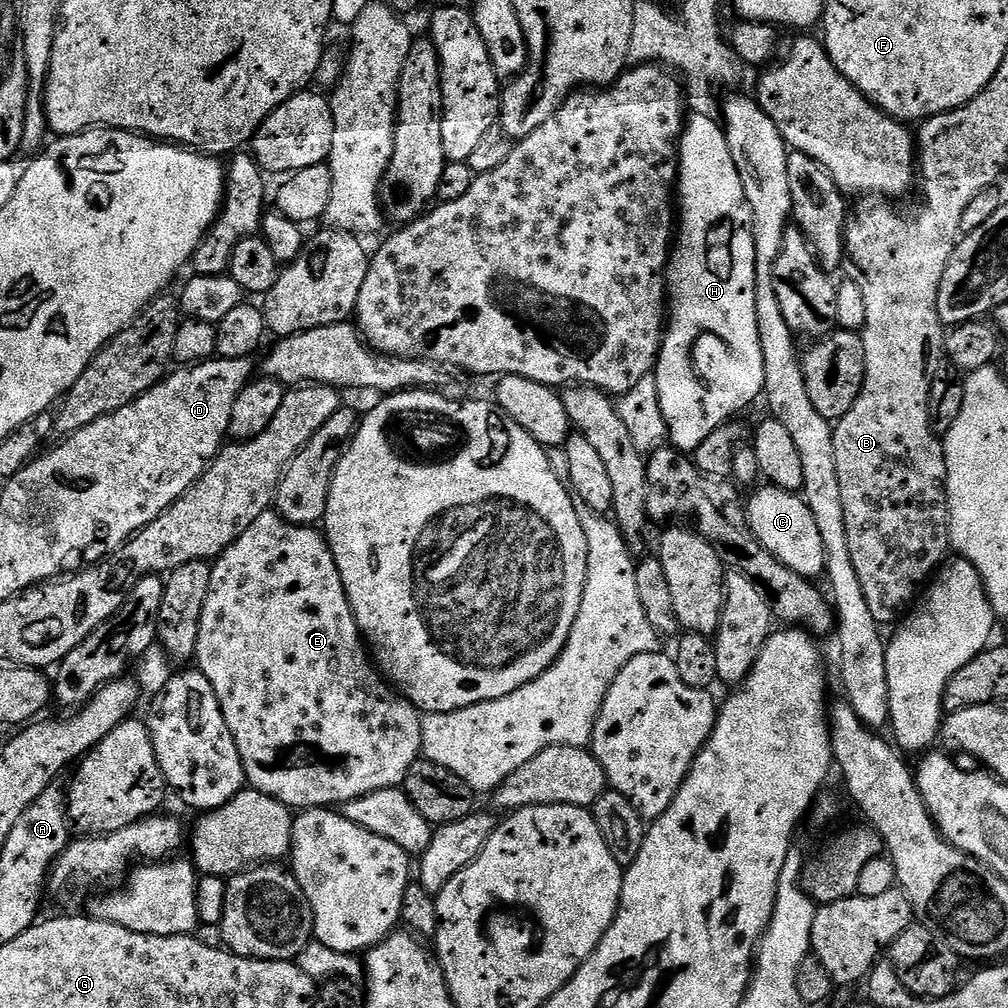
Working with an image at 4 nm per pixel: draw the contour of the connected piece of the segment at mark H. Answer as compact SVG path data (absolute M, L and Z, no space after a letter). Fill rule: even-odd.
M689 115L684 125L684 135L680 138L680 175L678 177L678 231L674 236L674 247L671 249L668 258L668 271L666 273L666 300L670 305L670 315L666 320L666 331L664 333L663 341L660 345L660 357L656 360L654 375L657 380L658 398L661 399L662 416L665 419L668 427L667 439L670 441L671 447L675 448L677 452L685 454L695 453L696 445L698 443L698 431L696 432L696 420L704 420L707 416L728 416L724 418L736 418L743 408L751 406L755 400L761 399L764 391L764 367L762 366L762 342L758 338L758 314L756 313L756 255L754 254L754 238L752 237L752 211L748 209L748 199L744 193L742 186L742 178L738 174L738 166L734 166L734 158L730 154L730 146L724 137L723 127L715 119L710 117L702 117L700 115Z

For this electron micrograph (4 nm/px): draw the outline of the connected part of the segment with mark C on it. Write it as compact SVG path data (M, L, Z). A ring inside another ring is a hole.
M757 487L757 492L746 500L748 521L750 530L754 530L754 538L758 538L758 542L790 570L809 578L823 577L822 534L818 534L818 522L814 522L814 514L810 514L810 506L806 506L803 495L781 488L763 487Z

